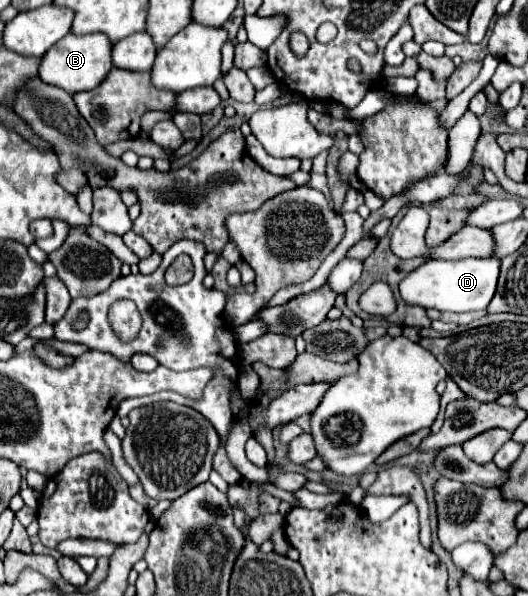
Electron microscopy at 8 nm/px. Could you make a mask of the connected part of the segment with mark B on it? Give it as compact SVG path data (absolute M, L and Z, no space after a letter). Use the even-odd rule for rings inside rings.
M69 33L65 39L57 41L55 47L51 47L45 53L41 69L39 69L39 77L41 77L41 81L45 81L49 85L57 85L57 87L69 91L71 95L79 93L79 91L91 91L113 69L111 49L113 49L113 43L109 43L107 35L101 35L101 33L73 35L73 33Z

